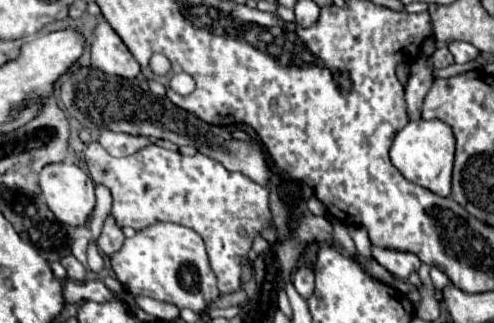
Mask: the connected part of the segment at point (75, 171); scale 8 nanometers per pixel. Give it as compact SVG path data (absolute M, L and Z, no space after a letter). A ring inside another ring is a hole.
M68 162L44 166L40 172L40 188L42 188L42 194L46 198L48 208L54 212L54 216L60 222L64 222L68 226L86 226L86 222L90 220L90 216L94 212L96 196L94 196L92 178L80 166L68 164Z

